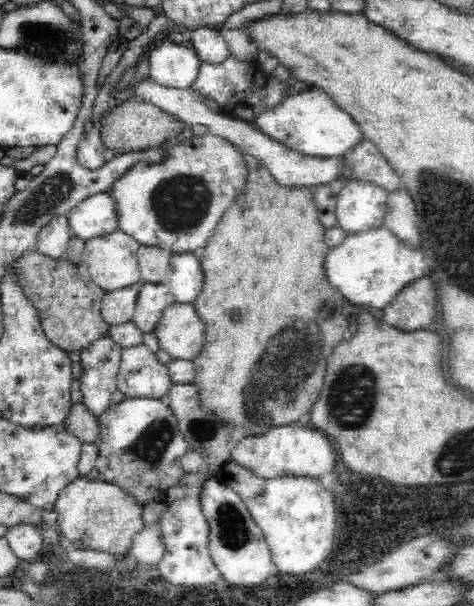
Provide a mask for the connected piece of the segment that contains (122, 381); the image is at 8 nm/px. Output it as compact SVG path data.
M145 344L122 349L121 364L117 373L117 389L130 398L161 398L170 391L173 383L165 364Z

